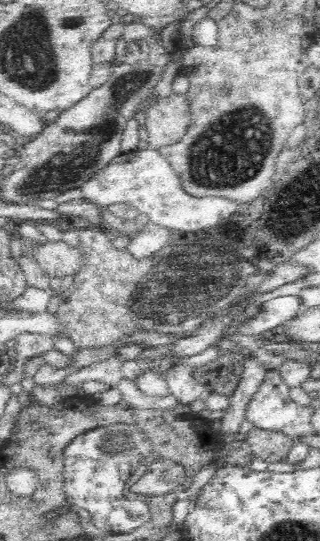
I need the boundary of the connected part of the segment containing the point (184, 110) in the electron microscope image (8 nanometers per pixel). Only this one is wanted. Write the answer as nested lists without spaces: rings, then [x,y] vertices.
[[[171,93],[153,100],[144,111],[145,127],[152,149],[179,142],[190,126],[190,108],[185,95]]]

